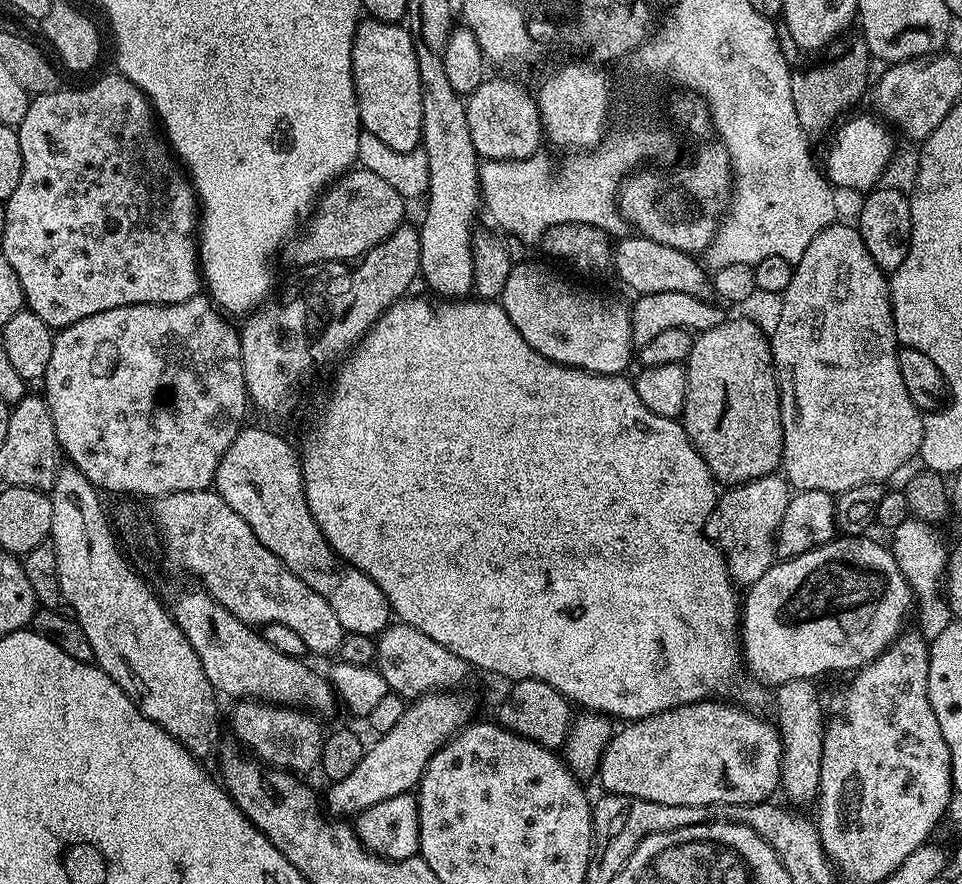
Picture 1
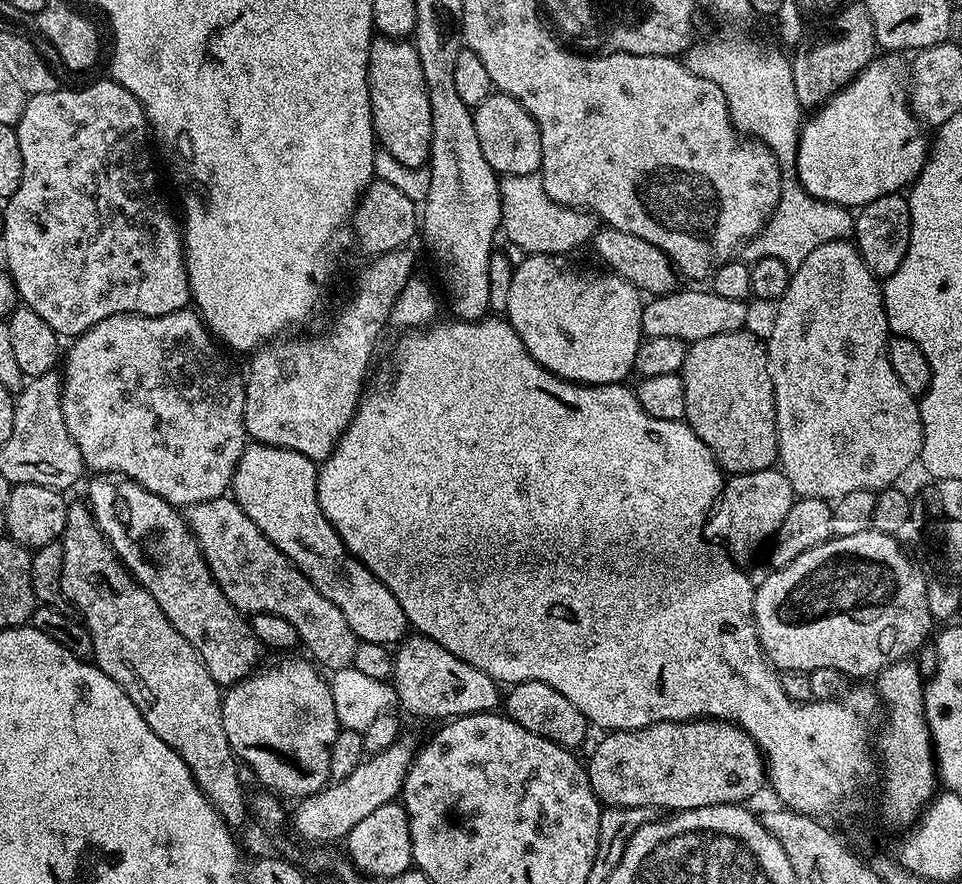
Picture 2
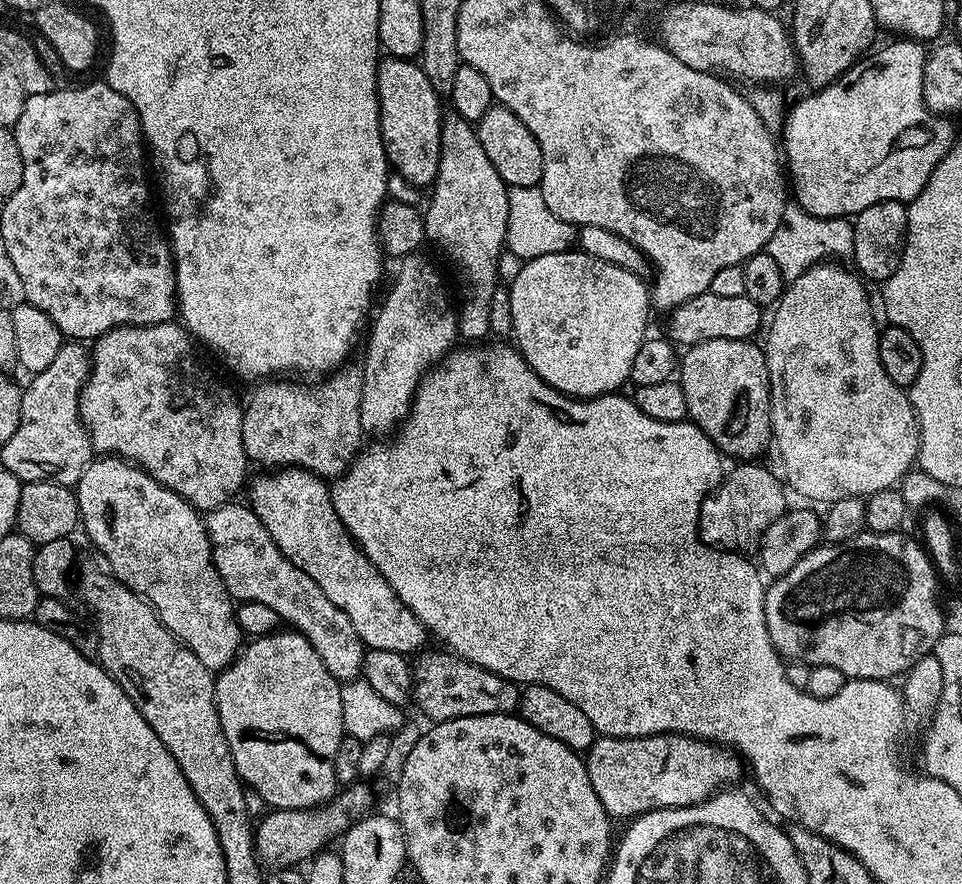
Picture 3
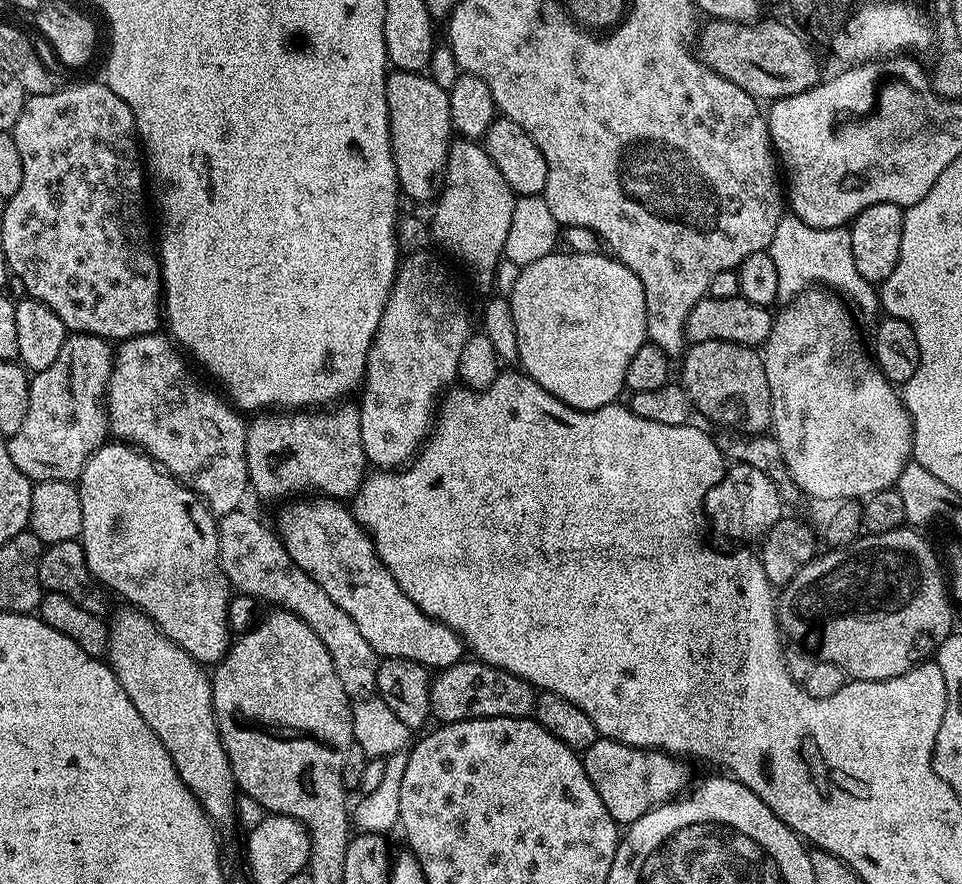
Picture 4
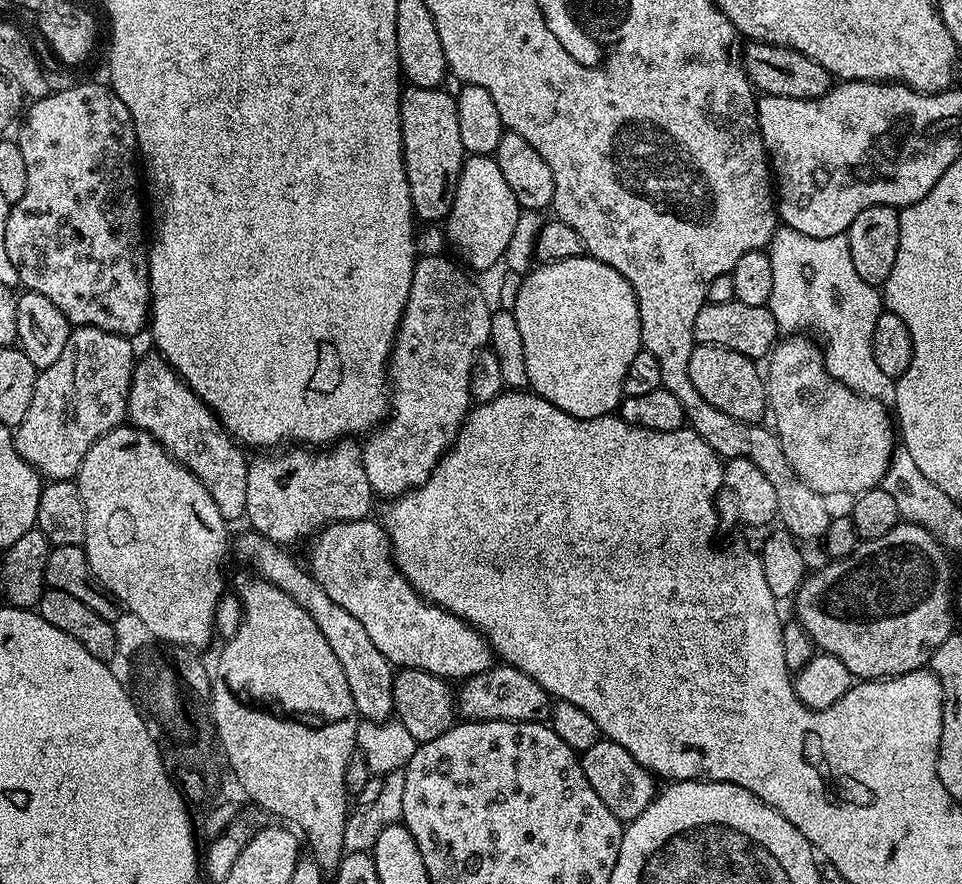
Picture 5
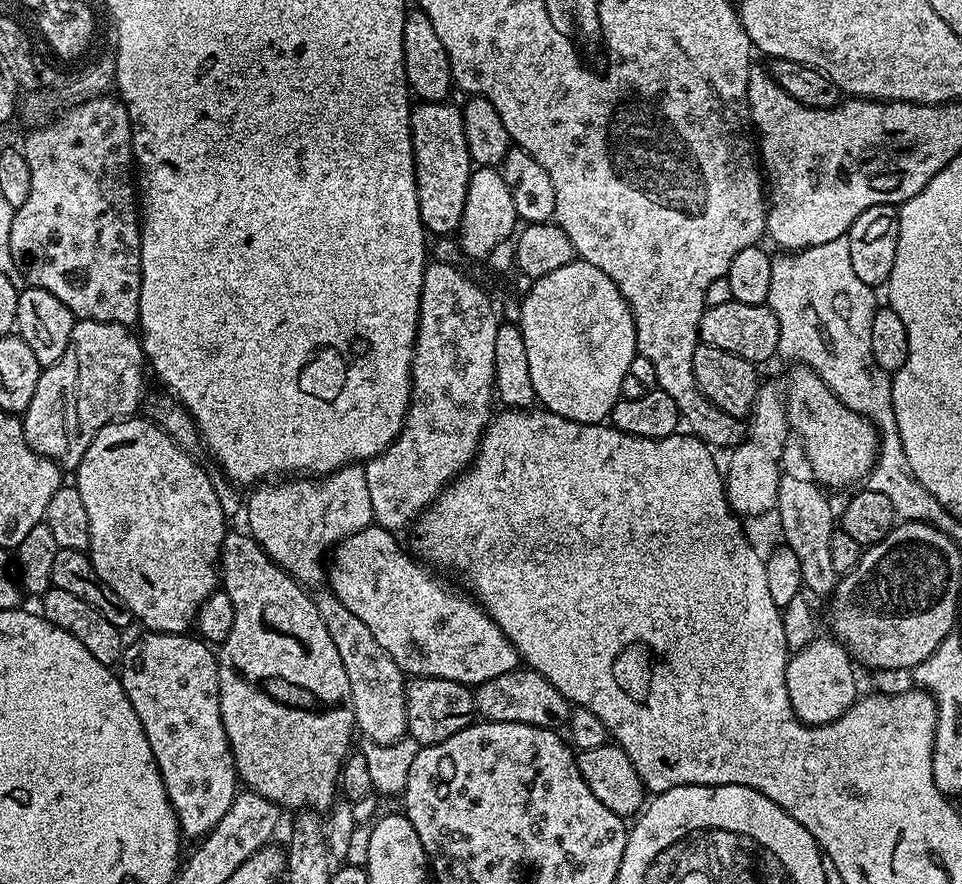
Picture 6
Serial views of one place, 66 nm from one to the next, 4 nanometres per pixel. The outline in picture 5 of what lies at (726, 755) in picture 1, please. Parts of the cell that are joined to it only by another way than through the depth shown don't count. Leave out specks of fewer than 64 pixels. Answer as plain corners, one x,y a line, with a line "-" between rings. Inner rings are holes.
601,738
594,746
590,746
590,750
580,756
580,765
594,794
598,794
598,798
606,802
606,810
610,810
610,814
614,814
622,822
637,820
652,805
657,795
657,781
652,773
647,772
630,753
622,750
622,746
618,746
618,742
613,740

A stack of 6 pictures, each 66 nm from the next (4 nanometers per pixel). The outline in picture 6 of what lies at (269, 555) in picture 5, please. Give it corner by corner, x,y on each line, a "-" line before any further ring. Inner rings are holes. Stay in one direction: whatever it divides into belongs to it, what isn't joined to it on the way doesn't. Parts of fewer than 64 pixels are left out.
320,590
324,592
315,593
314,599
318,606
318,614
322,614
322,622
326,622
326,630
330,630
330,638
334,638
334,646
338,646
338,654
342,654
342,666
346,666
346,678
350,678
350,694
354,698
354,714
356,715
356,727
359,735
364,735
365,741
373,740
379,744
393,744
405,739
408,723
406,722
406,694
404,685
406,683
405,673
400,667
374,642
374,634
370,629
338,602
338,598
331,590

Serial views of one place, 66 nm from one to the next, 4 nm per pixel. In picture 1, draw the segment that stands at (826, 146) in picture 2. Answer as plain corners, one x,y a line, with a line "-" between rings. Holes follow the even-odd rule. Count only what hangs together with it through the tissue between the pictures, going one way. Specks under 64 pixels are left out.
849,115
835,129
836,137
828,148
828,157
825,158
824,164
822,163
822,168
826,173
828,183
837,189
857,188
860,194
864,194
881,183
880,175
883,174
884,167
892,160
891,134
893,133
875,115
872,115
873,117
851,116

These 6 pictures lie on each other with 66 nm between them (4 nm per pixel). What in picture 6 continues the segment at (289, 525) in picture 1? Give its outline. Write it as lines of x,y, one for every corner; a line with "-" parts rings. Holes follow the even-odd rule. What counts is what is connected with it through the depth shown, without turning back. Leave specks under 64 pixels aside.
379,526
350,534
350,538
341,540
331,553
326,584
338,602
342,602
350,614
355,614
370,629
370,634
374,634
374,642
378,642
378,646
382,646
382,650
394,658
401,672
409,677
446,678
459,684
479,686
490,682
490,678
498,678
498,674
506,674
518,667
520,656
485,608
471,595
463,596
440,581
436,577
439,575
425,567
415,555
407,556
396,539
397,533

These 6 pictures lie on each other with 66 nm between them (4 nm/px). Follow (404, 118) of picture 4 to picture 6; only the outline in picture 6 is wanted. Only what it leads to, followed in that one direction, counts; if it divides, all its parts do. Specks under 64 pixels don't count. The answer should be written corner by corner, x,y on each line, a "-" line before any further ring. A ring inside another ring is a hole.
420,102
412,110
412,145
416,167
418,210
433,237
452,236
462,222
467,184
474,171
466,146
464,113
452,102

